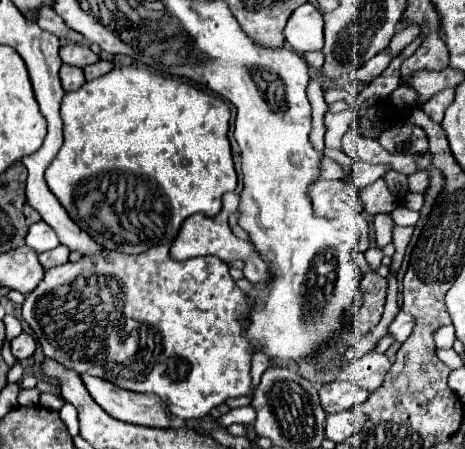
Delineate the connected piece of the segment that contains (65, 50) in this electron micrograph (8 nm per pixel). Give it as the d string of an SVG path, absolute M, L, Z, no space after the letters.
M69 43L65 47L61 47L61 61L73 67L87 67L99 61L99 55L95 55L89 47L77 45L77 43Z

